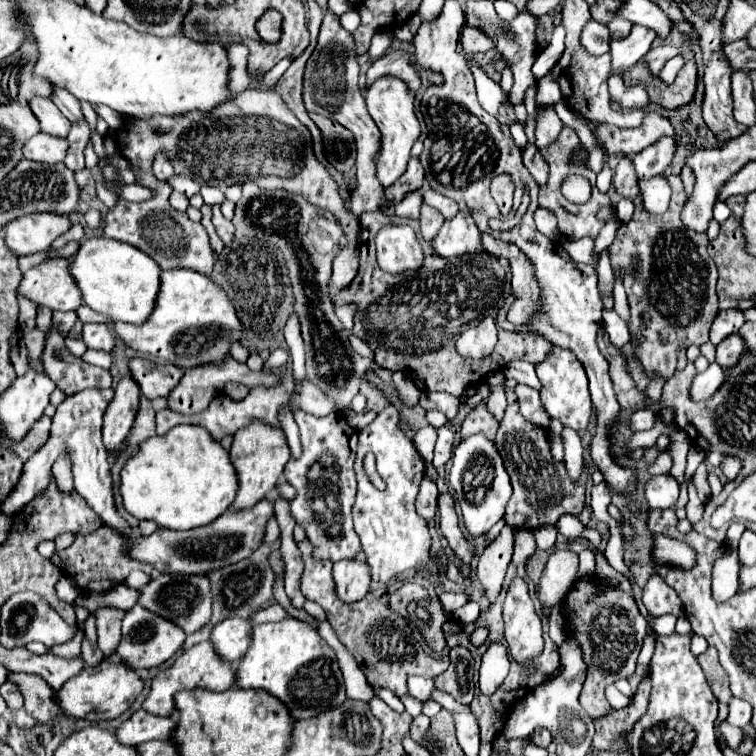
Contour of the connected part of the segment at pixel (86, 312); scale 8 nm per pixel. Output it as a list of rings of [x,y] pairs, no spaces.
[[[82,304],[82,306],[78,308],[78,318],[80,318],[82,322],[108,322],[108,318],[106,318],[104,314],[98,314],[98,312],[90,310],[90,306],[86,306],[86,304]]]

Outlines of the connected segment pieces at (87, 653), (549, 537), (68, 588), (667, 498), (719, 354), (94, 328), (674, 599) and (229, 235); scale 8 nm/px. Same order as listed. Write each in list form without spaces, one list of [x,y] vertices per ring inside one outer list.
[[[84,634],[82,645],[81,645],[81,656],[83,660],[91,666],[98,665],[104,660],[103,652],[98,648],[98,646],[92,646],[86,635]]]
[[[540,526],[534,530],[534,536],[536,536],[536,546],[554,546],[556,542],[556,528],[554,526]]]
[[[62,576],[62,578],[58,580],[58,584],[56,584],[56,594],[58,594],[60,600],[72,604],[72,602],[76,600],[76,596],[78,596],[78,588],[70,582],[70,578]]]
[[[670,474],[654,476],[646,484],[646,500],[650,508],[674,508],[678,500],[678,492],[680,492],[680,484]]]
[[[730,334],[726,336],[718,346],[716,346],[716,362],[726,368],[726,366],[734,366],[734,362],[738,362],[740,354],[746,348],[746,340],[738,334]]]
[[[84,324],[84,342],[88,348],[110,352],[116,340],[106,324]]]
[[[652,576],[646,586],[644,586],[644,596],[642,602],[646,610],[654,616],[664,616],[664,614],[674,614],[682,616],[682,602],[676,594],[674,588],[670,588],[662,578]]]
[[[220,205],[212,206],[212,212],[212,223],[216,232],[218,232],[218,236],[220,236],[224,242],[230,242],[230,240],[234,238],[234,226],[232,226],[232,222],[222,216]]]

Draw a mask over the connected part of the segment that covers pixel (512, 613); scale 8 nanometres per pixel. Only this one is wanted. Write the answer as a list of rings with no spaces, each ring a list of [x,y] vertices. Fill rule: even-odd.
[[[518,578],[510,584],[504,602],[504,637],[510,655],[518,664],[528,664],[526,658],[540,654],[544,647],[542,634],[541,620],[528,596],[528,586]]]

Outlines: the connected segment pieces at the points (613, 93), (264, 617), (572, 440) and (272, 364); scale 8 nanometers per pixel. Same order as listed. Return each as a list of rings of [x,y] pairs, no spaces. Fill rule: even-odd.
[[[618,74],[610,76],[608,92],[610,92],[610,102],[618,104],[622,110],[642,108],[642,106],[646,106],[650,102],[644,88],[630,88],[630,86],[626,86],[622,76],[618,76]]]
[[[272,604],[272,606],[260,610],[258,614],[252,614],[250,620],[252,620],[254,624],[262,624],[262,622],[276,622],[276,620],[282,620],[282,618],[286,618],[286,616],[288,616],[288,614],[280,604]]]
[[[564,426],[560,438],[562,438],[562,442],[564,442],[564,462],[566,462],[568,474],[570,474],[572,478],[578,478],[578,474],[582,472],[582,464],[584,464],[584,458],[582,458],[584,448],[582,448],[580,436],[578,436],[572,428]]]
[[[277,348],[275,349],[272,354],[269,356],[269,360],[267,360],[264,365],[263,365],[263,370],[267,371],[269,370],[279,370],[285,366],[289,358],[289,353],[288,351],[282,349],[282,348]]]

